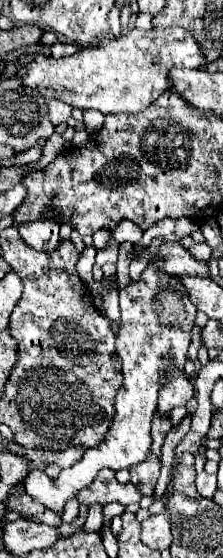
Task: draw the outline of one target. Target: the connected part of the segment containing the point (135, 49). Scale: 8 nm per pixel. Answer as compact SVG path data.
M156 28L156 30L128 30L120 38L102 44L88 46L66 58L36 56L30 62L18 66L18 76L24 86L36 90L44 98L58 98L74 108L110 112L142 112L160 94L172 90L170 70L176 66L202 68L206 64L204 48L196 42L190 30Z

